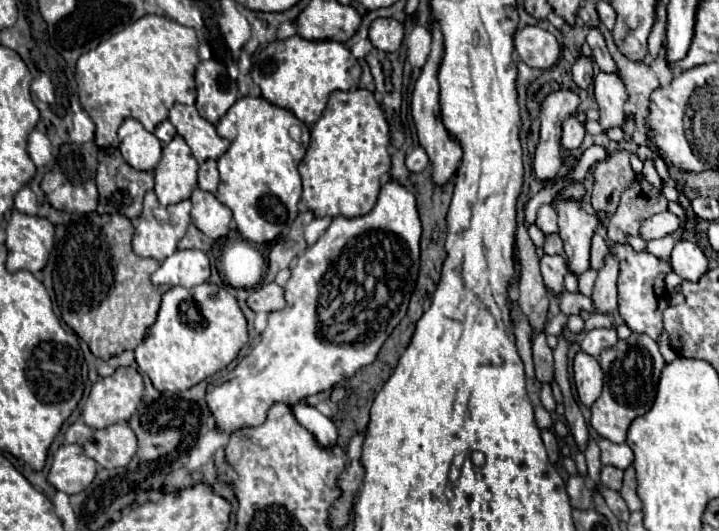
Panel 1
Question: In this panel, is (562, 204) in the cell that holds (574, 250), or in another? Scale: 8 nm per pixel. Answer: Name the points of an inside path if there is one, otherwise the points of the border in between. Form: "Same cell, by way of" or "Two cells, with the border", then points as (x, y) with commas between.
Same cell, by way of (580, 248), (573, 219)

